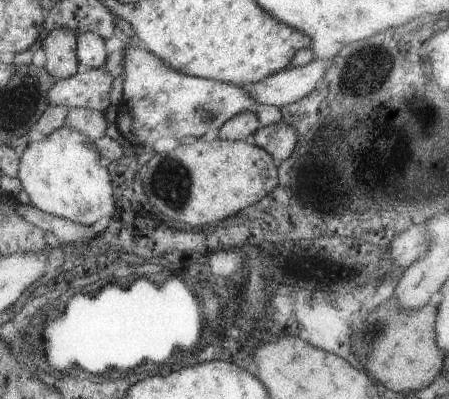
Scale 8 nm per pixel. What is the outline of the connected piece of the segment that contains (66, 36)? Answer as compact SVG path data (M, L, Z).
M68 28L53 29L42 41L46 56L44 69L56 79L69 78L81 69L75 50L76 35Z

